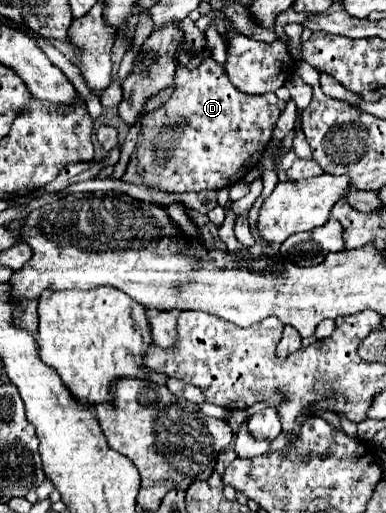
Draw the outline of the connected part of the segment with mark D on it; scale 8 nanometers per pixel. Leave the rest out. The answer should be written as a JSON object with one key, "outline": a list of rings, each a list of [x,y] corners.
{"outline":[[[214,59],[202,61],[196,69],[178,65],[174,83],[176,91],[172,93],[172,97],[158,111],[146,113],[142,117],[138,145],[132,153],[132,159],[122,179],[168,193],[200,193],[208,189],[224,189],[244,179],[244,175],[260,163],[266,145],[272,137],[276,119],[280,111],[286,107],[286,103],[280,101],[274,93],[268,93],[264,97],[252,97],[236,91],[234,85],[228,81],[228,75],[224,73],[224,67]]]}

